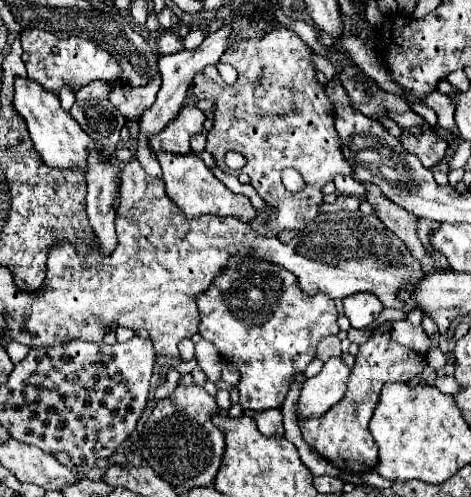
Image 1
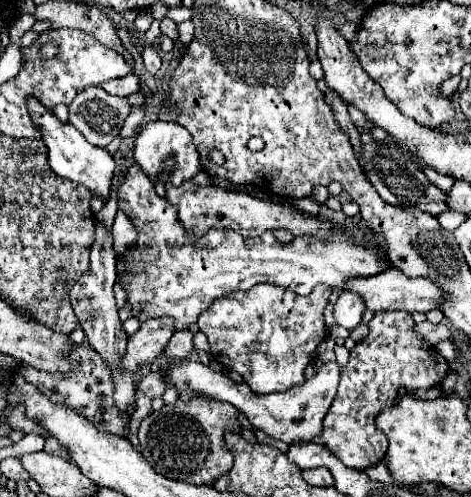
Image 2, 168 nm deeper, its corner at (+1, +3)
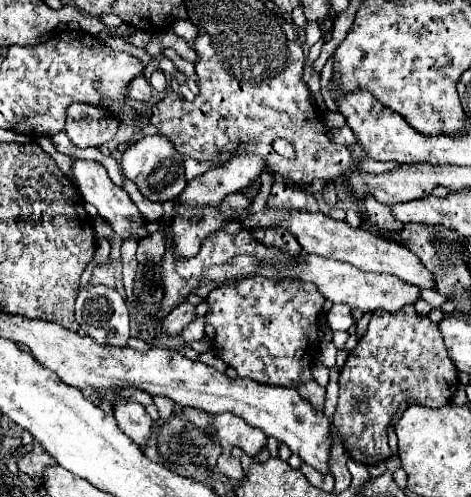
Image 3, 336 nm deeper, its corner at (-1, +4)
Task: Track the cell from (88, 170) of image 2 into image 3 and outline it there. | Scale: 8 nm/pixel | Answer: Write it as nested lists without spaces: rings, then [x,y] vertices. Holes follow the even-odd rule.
[[[75,160],[75,164],[73,164],[73,176],[77,180],[77,186],[81,190],[83,200],[89,202],[89,204],[93,204],[97,208],[99,216],[105,218],[123,240],[127,240],[127,238],[143,240],[143,238],[149,236],[149,232],[145,228],[147,218],[137,210],[137,206],[133,204],[133,200],[129,198],[129,194],[121,186],[117,186],[117,184],[111,182],[111,178],[107,176],[105,166],[101,166],[95,160]]]

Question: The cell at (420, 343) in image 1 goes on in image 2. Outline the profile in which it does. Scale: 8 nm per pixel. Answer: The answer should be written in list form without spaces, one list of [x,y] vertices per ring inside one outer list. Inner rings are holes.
[[[423,321],[423,323],[415,325],[415,333],[417,333],[421,339],[429,341],[429,345],[437,345],[437,343],[443,341],[443,339],[449,339],[449,341],[453,339],[453,337],[451,337],[451,331],[449,331],[449,327],[447,327],[445,323],[433,325],[433,323],[429,323],[429,321]]]

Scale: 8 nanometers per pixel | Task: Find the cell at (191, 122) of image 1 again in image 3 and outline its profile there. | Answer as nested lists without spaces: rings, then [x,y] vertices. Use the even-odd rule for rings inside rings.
[[[145,136],[121,156],[121,170],[123,174],[137,184],[141,194],[151,202],[165,202],[177,198],[185,188],[185,168],[183,156],[175,152],[173,144],[165,136]]]

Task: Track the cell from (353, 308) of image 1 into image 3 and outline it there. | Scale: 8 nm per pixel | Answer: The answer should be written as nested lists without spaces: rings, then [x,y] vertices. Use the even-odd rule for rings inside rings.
[[[335,304],[327,312],[327,324],[329,324],[329,328],[333,332],[337,332],[337,330],[349,330],[355,324],[355,320],[351,316],[351,308],[345,306],[345,304]]]

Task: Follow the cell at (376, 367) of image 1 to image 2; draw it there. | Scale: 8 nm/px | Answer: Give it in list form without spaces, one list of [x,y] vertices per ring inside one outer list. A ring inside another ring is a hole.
[[[379,311],[375,313],[375,317],[369,323],[369,335],[359,341],[353,349],[351,349],[351,359],[349,363],[341,369],[341,381],[339,381],[339,389],[337,389],[337,397],[329,409],[329,413],[323,419],[323,431],[313,439],[317,445],[327,447],[343,465],[351,467],[351,469],[367,469],[377,465],[387,449],[387,441],[385,435],[375,427],[375,417],[377,413],[381,413],[381,409],[393,405],[397,391],[401,387],[405,387],[407,391],[415,391],[415,389],[429,389],[433,385],[439,385],[443,381],[443,377],[449,371],[449,363],[425,345],[425,341],[421,341],[417,337],[417,333],[413,331],[413,317],[407,311]]]

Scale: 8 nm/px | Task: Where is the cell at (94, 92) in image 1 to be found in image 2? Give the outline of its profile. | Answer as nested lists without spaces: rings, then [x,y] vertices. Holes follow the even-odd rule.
[[[129,73],[127,77],[121,77],[121,79],[111,79],[111,81],[105,81],[101,85],[101,89],[105,89],[109,95],[117,95],[117,97],[127,97],[131,93],[137,93],[141,91],[139,89],[139,77]]]

